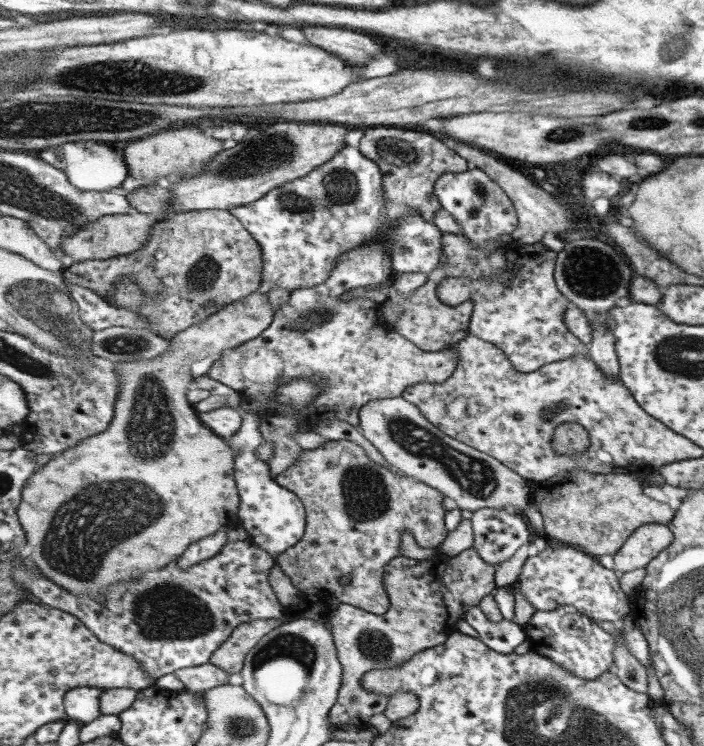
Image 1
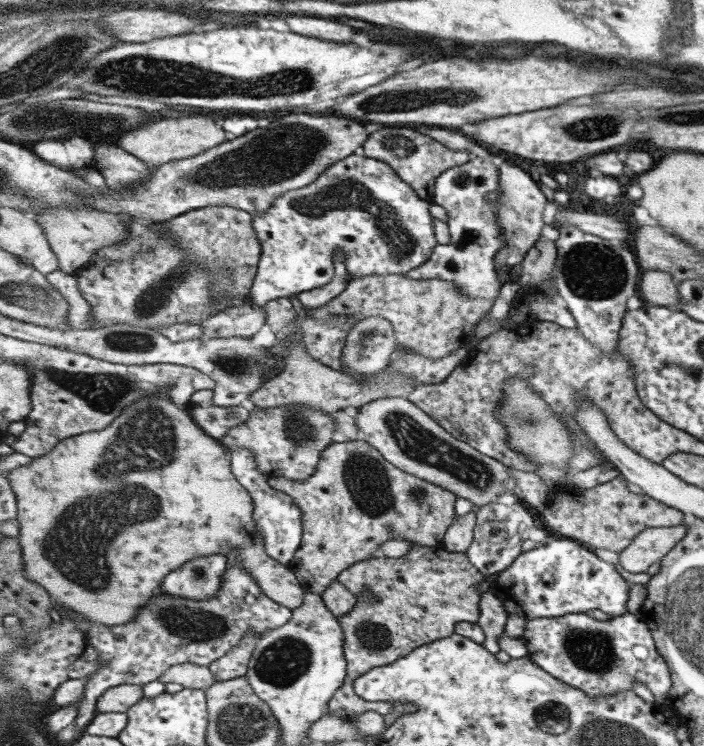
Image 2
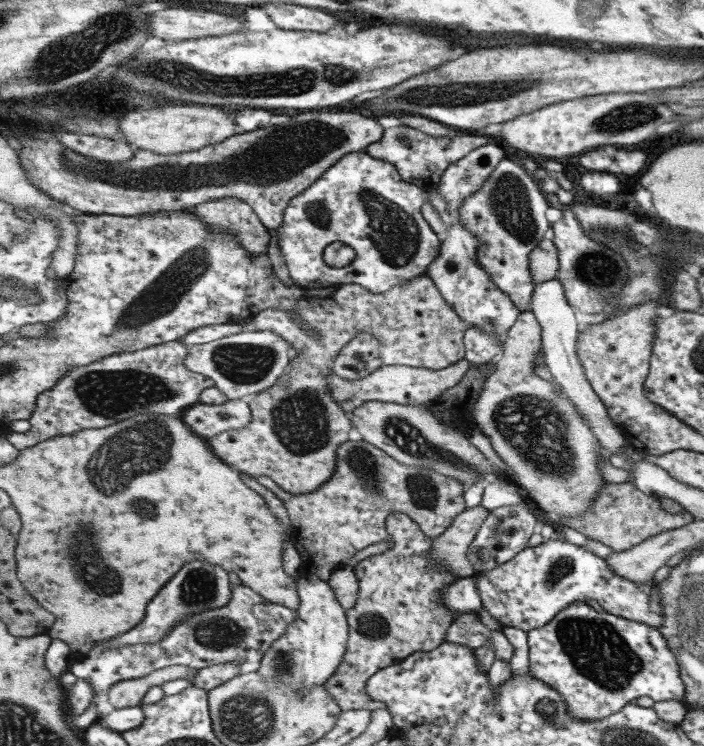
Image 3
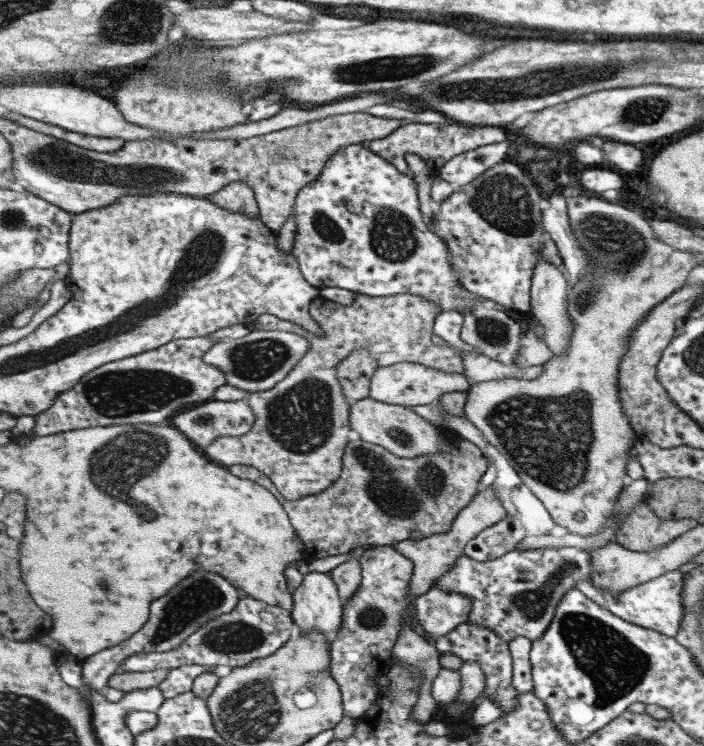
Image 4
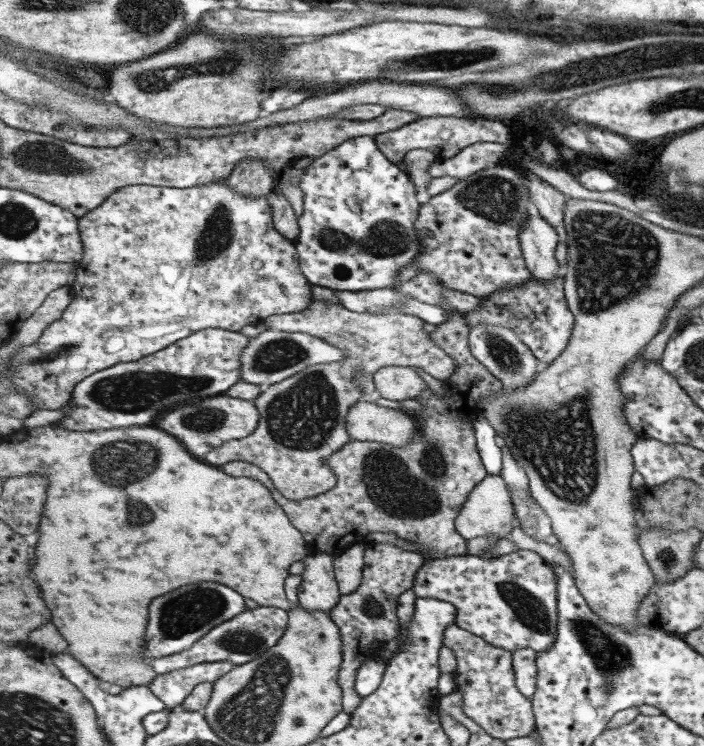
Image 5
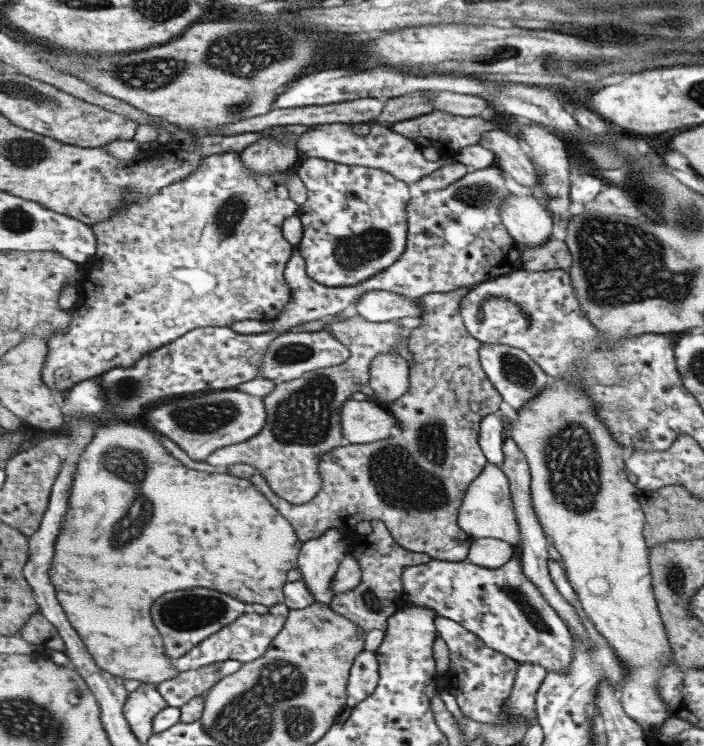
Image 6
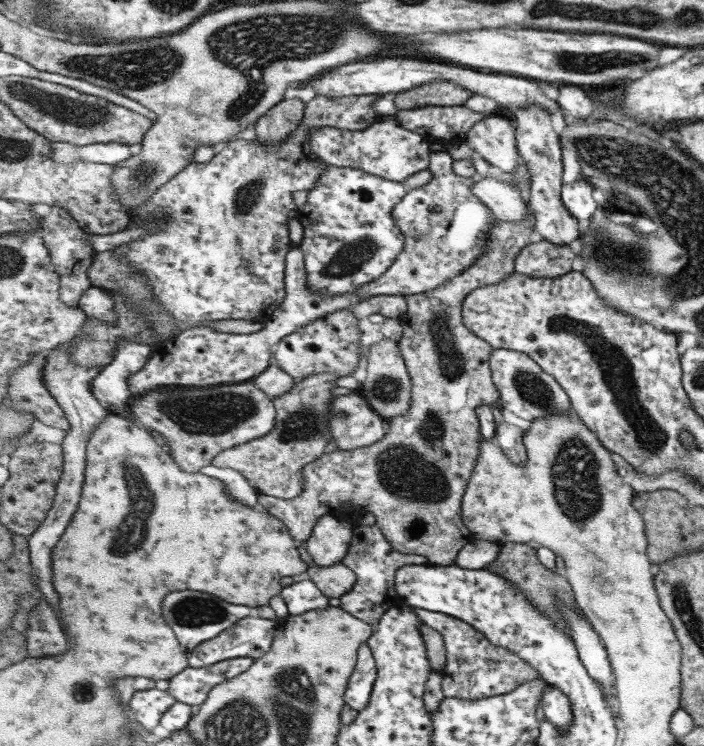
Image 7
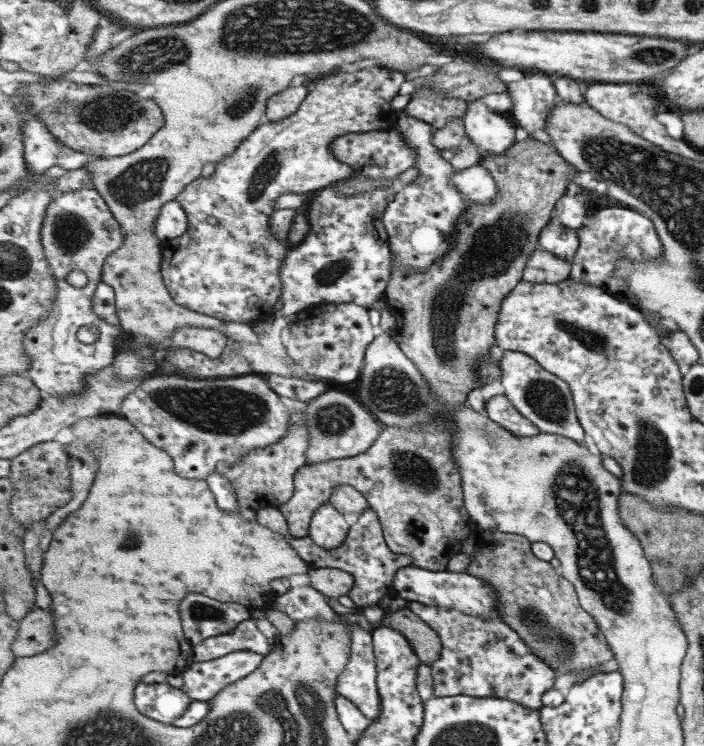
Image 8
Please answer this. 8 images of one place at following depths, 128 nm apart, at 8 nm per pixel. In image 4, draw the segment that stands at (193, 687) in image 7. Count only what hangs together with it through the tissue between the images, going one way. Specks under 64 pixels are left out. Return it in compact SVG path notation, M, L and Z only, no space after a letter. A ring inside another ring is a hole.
M190 664L170 669L164 682L158 687L166 699L175 698L181 694L191 692L198 676L206 672L215 672L219 666Z

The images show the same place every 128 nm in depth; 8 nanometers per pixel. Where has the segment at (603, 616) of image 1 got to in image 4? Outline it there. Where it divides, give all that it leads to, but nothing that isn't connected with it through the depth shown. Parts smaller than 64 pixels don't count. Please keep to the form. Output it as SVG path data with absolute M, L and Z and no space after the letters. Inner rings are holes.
M579 548L515 550L487 562L463 554L434 586L467 594L473 603L469 621L488 626L505 642L510 643L518 636L533 641L543 638L556 617L557 607L577 580L590 580L592 563L589 552ZM669 571L667 574L660 574L656 579L628 588L625 592L610 592L604 589L600 601L605 608L613 611L613 614L624 618L625 622L673 637L683 624L684 577L683 572Z

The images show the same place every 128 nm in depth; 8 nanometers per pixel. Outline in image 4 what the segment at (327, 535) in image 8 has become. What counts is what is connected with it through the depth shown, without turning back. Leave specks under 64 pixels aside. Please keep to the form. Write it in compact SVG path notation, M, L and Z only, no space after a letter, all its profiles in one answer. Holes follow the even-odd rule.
M310 572L304 575L304 581L293 593L292 617L297 624L296 633L312 633L317 629L326 634L326 637L333 642L339 636L341 625L344 624L344 603L341 598L337 583L332 575L323 572Z

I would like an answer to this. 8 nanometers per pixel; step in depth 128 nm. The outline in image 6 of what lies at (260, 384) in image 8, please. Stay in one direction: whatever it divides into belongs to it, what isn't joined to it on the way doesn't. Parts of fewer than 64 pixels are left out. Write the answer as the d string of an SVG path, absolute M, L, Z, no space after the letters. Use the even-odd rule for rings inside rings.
M225 389L195 393L163 401L146 412L146 419L164 436L171 438L193 460L207 461L217 450L257 437L268 422L264 398L245 391Z

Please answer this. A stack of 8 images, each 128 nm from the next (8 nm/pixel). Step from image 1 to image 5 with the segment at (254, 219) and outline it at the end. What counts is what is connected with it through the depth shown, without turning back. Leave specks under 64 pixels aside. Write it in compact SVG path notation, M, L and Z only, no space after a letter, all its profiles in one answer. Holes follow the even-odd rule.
M360 136L349 139L343 142L339 146L325 153L323 157L319 157L313 164L308 166L308 169L304 172L303 178L300 180L300 188L304 192L303 201L303 212L300 216L300 236L294 240L300 255L300 266L303 268L304 275L309 279L309 282L313 285L319 285L327 287L333 290L350 290L353 292L357 291L370 291L377 290L380 288L396 288L406 295L418 298L421 302L427 304L434 304L437 306L451 305L454 306L458 311L463 314L469 311L474 311L480 304L481 299L479 296L474 294L467 294L459 290L451 290L446 288L440 283L440 278L433 274L431 270L420 270L415 278L411 278L407 282L400 280L400 274L405 269L413 266L416 262L416 258L420 256L420 237L416 230L417 220L420 218L420 208L422 202L418 198L418 190L416 189L416 183L413 182L409 174L402 169L400 165L391 162L385 156L385 153L380 149L380 145L376 142L376 139L372 136Z

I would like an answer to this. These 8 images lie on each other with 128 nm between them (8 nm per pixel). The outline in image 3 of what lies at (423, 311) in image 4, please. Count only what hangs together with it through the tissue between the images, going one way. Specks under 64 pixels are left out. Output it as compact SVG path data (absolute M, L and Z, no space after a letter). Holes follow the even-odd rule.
M429 276L414 278L396 286L387 293L375 294L359 284L338 286L337 290L328 297L306 297L298 302L296 310L281 310L269 308L257 314L253 319L252 328L257 331L270 330L289 342L292 342L297 355L288 370L288 379L281 378L271 389L264 390L254 396L252 408L252 422L241 430L229 430L225 434L208 441L225 462L240 473L251 476L267 476L291 494L308 494L315 492L336 474L337 450L349 441L351 422L347 412L341 408L330 391L328 376L332 372L334 360L341 351L360 332L370 332L380 338L382 344L382 359L385 365L407 365L433 370L447 368L451 364L461 362L466 358L466 344L464 336L472 324L465 322L456 310L448 304L441 294L440 287Z

